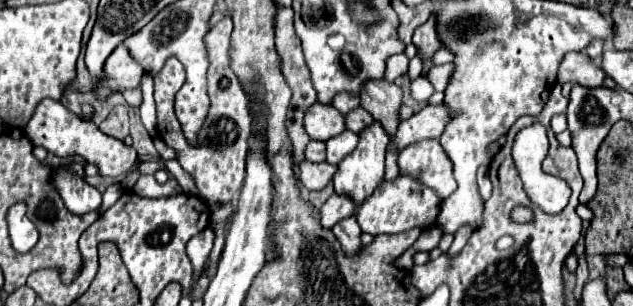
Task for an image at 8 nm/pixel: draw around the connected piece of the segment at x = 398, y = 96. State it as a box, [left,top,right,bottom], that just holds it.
[361,80,403,180]

